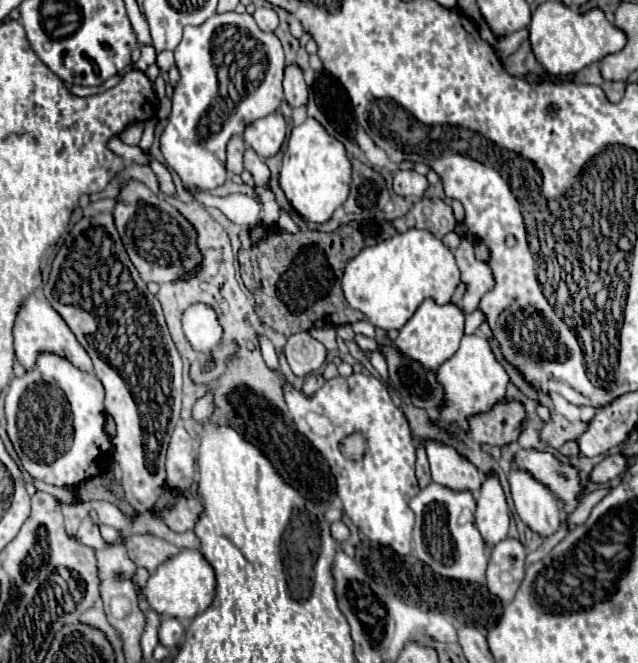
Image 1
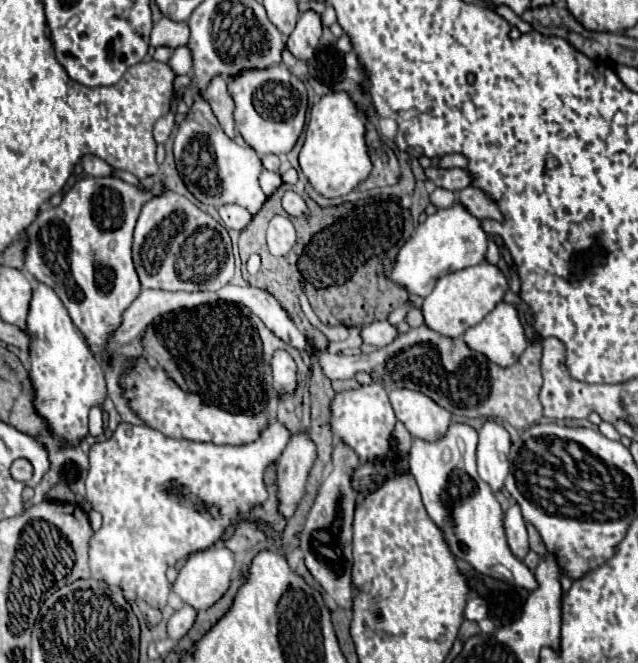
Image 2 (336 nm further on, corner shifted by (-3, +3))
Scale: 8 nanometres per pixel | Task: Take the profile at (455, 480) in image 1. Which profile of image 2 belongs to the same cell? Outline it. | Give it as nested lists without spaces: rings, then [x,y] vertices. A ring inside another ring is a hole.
[[[408,388],[390,390],[390,402],[396,418],[414,438],[438,440],[450,424],[450,412],[440,408],[432,398]]]

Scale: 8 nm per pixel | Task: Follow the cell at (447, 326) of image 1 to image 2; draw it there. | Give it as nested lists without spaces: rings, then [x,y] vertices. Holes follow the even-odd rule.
[[[486,260],[476,266],[468,266],[458,272],[446,274],[438,280],[432,294],[428,294],[424,300],[422,306],[424,322],[428,324],[428,328],[444,336],[452,336],[452,338],[462,336],[470,326],[476,326],[488,312],[492,312],[498,302],[502,302],[508,288],[510,286],[502,270],[496,264],[490,264]]]

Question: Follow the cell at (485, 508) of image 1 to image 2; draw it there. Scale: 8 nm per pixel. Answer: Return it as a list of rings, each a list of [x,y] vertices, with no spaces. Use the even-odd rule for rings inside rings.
[[[486,420],[484,426],[478,430],[478,474],[490,484],[494,492],[498,492],[504,486],[504,478],[508,476],[510,444],[512,442],[508,430],[494,420]]]

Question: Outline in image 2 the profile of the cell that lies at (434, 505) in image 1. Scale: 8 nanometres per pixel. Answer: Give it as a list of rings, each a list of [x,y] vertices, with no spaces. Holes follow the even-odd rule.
[[[452,422],[446,434],[434,442],[414,438],[410,446],[410,472],[418,482],[428,516],[444,532],[444,538],[458,560],[468,562],[480,574],[526,590],[536,590],[538,582],[534,572],[508,548],[500,502],[476,472],[476,440],[478,432],[462,422]]]

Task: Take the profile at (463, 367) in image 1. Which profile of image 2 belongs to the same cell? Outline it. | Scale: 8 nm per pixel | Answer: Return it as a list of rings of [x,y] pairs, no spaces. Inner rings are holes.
[[[500,302],[484,320],[462,336],[466,344],[500,366],[512,366],[526,350],[526,334],[514,304]]]

